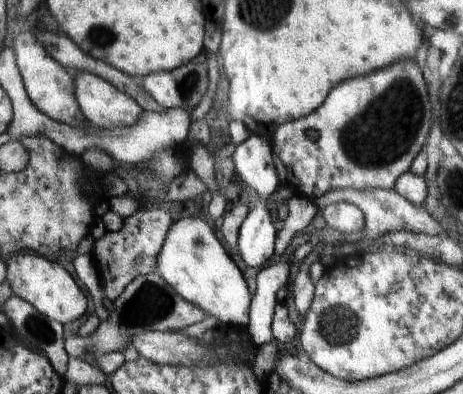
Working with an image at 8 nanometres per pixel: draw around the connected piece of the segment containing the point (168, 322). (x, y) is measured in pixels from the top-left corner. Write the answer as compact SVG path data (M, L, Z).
M158 274L138 275L127 284L118 298L113 302L114 309L109 312L108 318L99 322L96 330L87 337L72 335L63 341L63 348L69 357L85 360L92 366L97 366L100 355L121 352L131 344L133 338L146 331L180 331L192 324L204 320L208 315L197 306L184 300L175 290Z

